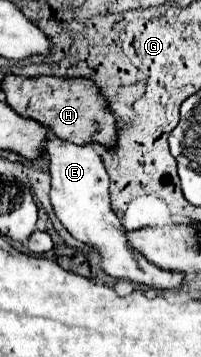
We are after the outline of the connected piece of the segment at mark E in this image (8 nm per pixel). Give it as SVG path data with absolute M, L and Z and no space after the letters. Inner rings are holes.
M49 131L45 151L51 157L51 203L57 219L65 229L79 241L89 243L103 255L103 269L111 277L151 285L155 289L173 289L183 281L183 273L165 271L149 263L139 251L133 251L133 245L127 239L127 229L121 225L109 203L109 175L101 157L97 155L91 143L73 145L69 141L55 139Z

